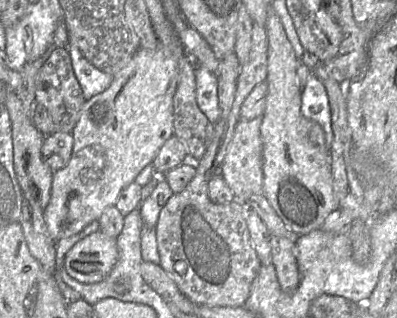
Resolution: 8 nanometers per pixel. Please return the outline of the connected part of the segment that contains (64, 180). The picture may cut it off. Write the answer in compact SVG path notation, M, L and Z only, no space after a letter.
M159 40L159 47L156 49L139 49L132 57L130 62L113 76L111 85L102 93L93 96L84 103L79 121L72 131L74 138L74 145L71 158L68 164L53 175L51 198L44 210L44 220L48 228L48 232L54 241L63 238L71 237L81 232L88 224L93 221L98 221L102 213L108 207L115 206L118 196L123 188L132 182L135 182L138 174L147 166L152 164L154 158L158 154L163 144L174 135L173 127L173 99L176 93L178 74L179 74L179 60L175 58L173 53L168 53L167 49Z

